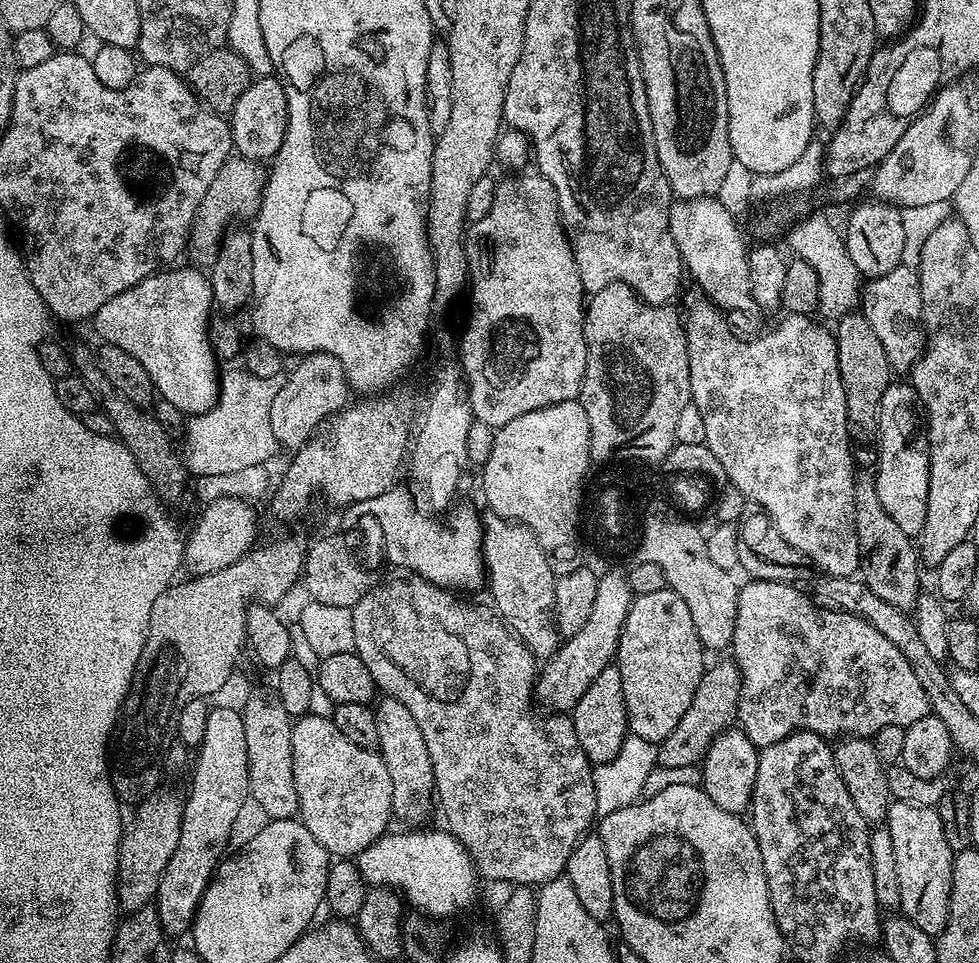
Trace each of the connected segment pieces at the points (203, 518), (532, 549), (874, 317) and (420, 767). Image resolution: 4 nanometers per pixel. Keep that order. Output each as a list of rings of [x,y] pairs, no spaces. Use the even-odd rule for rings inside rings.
[[[222,496],[213,500],[200,516],[200,521],[192,528],[192,533],[187,533],[184,542],[183,571],[189,577],[195,578],[214,574],[218,570],[226,570],[238,558],[242,558],[257,543],[256,512],[247,500],[240,500],[236,496]]]
[[[488,514],[483,517],[482,527],[486,592],[492,595],[491,607],[519,640],[530,642],[533,653],[540,654],[558,636],[552,611],[557,573],[552,570],[548,553],[525,524]]]
[[[903,262],[890,274],[871,277],[864,288],[864,297],[859,307],[862,309],[866,322],[878,334],[882,341],[882,350],[886,353],[893,371],[907,373],[911,371],[921,356],[927,337],[921,322],[921,282],[919,271]]]
[[[384,696],[377,699],[374,704],[374,711],[376,714],[376,721],[378,722],[378,742],[380,747],[378,749],[380,757],[386,762],[386,770],[390,774],[390,786],[394,786],[394,794],[392,795],[392,814],[398,821],[401,820],[401,825],[404,826],[420,826],[424,819],[431,814],[432,808],[434,812],[434,785],[432,783],[432,763],[430,762],[430,754],[426,750],[426,738],[422,738],[422,730],[418,730],[418,722],[414,722],[413,716],[410,714],[410,710],[406,710],[406,706],[402,706],[402,702],[398,702],[398,698],[393,696]]]

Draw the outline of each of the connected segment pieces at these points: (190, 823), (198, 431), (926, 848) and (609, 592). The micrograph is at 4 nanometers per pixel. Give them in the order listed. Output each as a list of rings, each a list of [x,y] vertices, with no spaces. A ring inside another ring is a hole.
[[[213,707],[209,711],[206,734],[190,768],[192,785],[186,791],[178,846],[166,862],[166,870],[162,870],[154,901],[165,937],[185,935],[191,929],[202,894],[225,855],[224,843],[232,832],[232,823],[239,818],[244,800],[246,804],[249,799],[245,731],[243,715],[237,709]]]
[[[228,374],[220,377],[220,396],[210,410],[187,421],[182,433],[182,459],[191,475],[197,478],[234,474],[246,466],[267,465],[268,459],[278,452],[274,429],[270,426],[270,408],[281,381],[232,384]]]
[[[892,800],[888,806],[886,827],[894,838],[894,858],[898,861],[899,911],[914,926],[933,938],[939,936],[950,914],[952,889],[952,847],[946,842],[942,818],[936,808],[910,806],[910,802]]]
[[[623,571],[608,572],[598,579],[598,594],[594,594],[594,606],[589,620],[582,625],[578,634],[567,637],[564,645],[553,654],[552,660],[543,661],[536,677],[534,700],[541,709],[552,714],[571,713],[572,707],[586,694],[590,682],[602,674],[602,670],[616,659],[618,642],[626,614],[634,599],[627,575]]]

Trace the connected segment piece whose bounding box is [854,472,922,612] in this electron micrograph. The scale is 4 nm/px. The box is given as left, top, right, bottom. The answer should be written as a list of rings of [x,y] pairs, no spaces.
[[[859,473],[856,477],[855,494],[855,529],[858,531],[860,552],[860,574],[873,593],[890,606],[904,611],[911,611],[922,593],[920,587],[920,560],[913,539],[904,534],[894,518],[887,514],[879,501],[875,477]]]

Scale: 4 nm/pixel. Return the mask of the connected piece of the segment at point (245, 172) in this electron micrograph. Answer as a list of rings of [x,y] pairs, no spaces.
[[[237,154],[224,163],[222,170],[218,170],[214,182],[210,182],[210,190],[206,190],[206,198],[202,198],[202,206],[188,235],[186,256],[192,259],[189,261],[193,265],[211,265],[219,254],[221,240],[224,239],[225,233],[237,223],[235,220],[246,219],[247,221],[255,217],[264,197],[265,179],[266,168],[261,161],[247,160]]]

